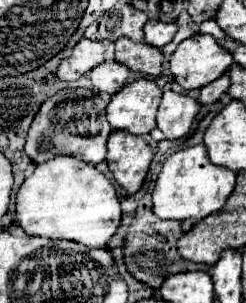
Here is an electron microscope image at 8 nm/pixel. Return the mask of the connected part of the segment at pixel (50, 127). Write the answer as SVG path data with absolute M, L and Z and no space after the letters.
M100 94L88 96L88 98L76 98L76 100L46 100L36 118L32 120L32 126L28 130L26 138L26 154L36 162L48 162L50 158L56 158L60 154L80 158L88 164L98 164L106 158L106 140L112 132L112 126L106 120L106 104L100 98Z

